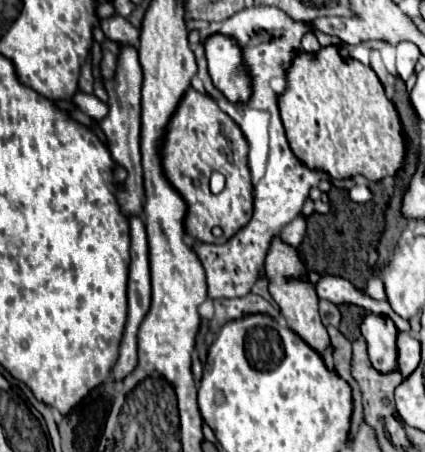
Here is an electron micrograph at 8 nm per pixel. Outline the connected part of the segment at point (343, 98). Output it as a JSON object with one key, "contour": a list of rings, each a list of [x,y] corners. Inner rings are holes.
{"contour":[[[329,46],[321,48],[317,58],[309,58],[309,54],[299,52],[287,74],[287,82],[287,90],[279,96],[279,110],[291,150],[303,164],[323,170],[333,178],[351,178],[361,174],[371,182],[395,176],[405,166],[407,136],[403,132],[401,118],[395,104],[385,96],[377,74],[369,66],[363,66],[357,60],[345,64],[339,58],[337,48]]]}

